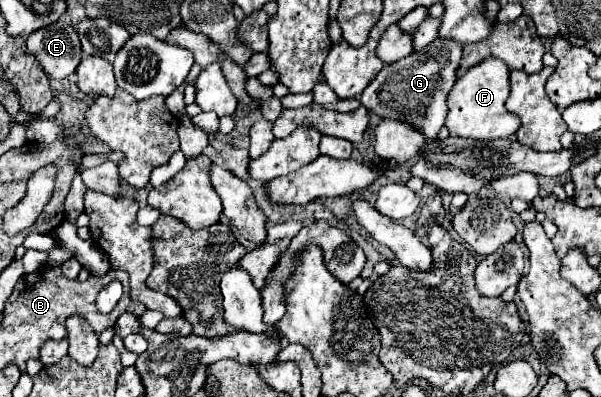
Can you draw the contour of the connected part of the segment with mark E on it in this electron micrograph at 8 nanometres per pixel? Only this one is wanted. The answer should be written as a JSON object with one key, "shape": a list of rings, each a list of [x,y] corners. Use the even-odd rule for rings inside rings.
{"shape":[[[57,20],[29,36],[27,50],[37,58],[45,74],[55,80],[71,76],[83,58],[79,36],[65,20]]]}

